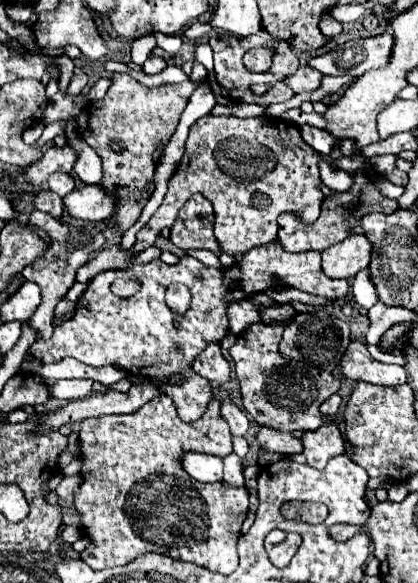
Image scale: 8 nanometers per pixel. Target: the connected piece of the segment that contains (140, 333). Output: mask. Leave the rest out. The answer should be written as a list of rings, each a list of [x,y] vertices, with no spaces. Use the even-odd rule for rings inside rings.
[[[279,242],[247,252],[236,266],[227,270],[205,266],[193,256],[183,256],[175,266],[151,260],[149,264],[139,264],[131,270],[99,272],[79,298],[75,316],[57,326],[49,340],[33,344],[33,356],[39,362],[59,362],[65,356],[71,356],[93,368],[117,366],[133,376],[151,378],[159,382],[161,390],[173,400],[179,418],[183,422],[195,422],[205,414],[215,394],[211,390],[211,382],[193,370],[193,360],[203,352],[203,348],[207,348],[207,344],[219,344],[229,332],[225,312],[227,304],[267,290],[273,286],[273,274],[283,284],[327,300],[339,300],[349,292],[347,280],[331,280],[323,276],[319,252],[289,254],[279,248]],[[117,278],[139,282],[139,292],[129,298],[117,298],[109,290],[111,282]],[[171,282],[181,282],[193,292],[191,308],[179,320],[173,318],[169,306],[165,304],[165,290]],[[173,322],[179,322],[179,328],[175,328]],[[177,374],[183,378],[181,384],[169,384],[169,378]]]

